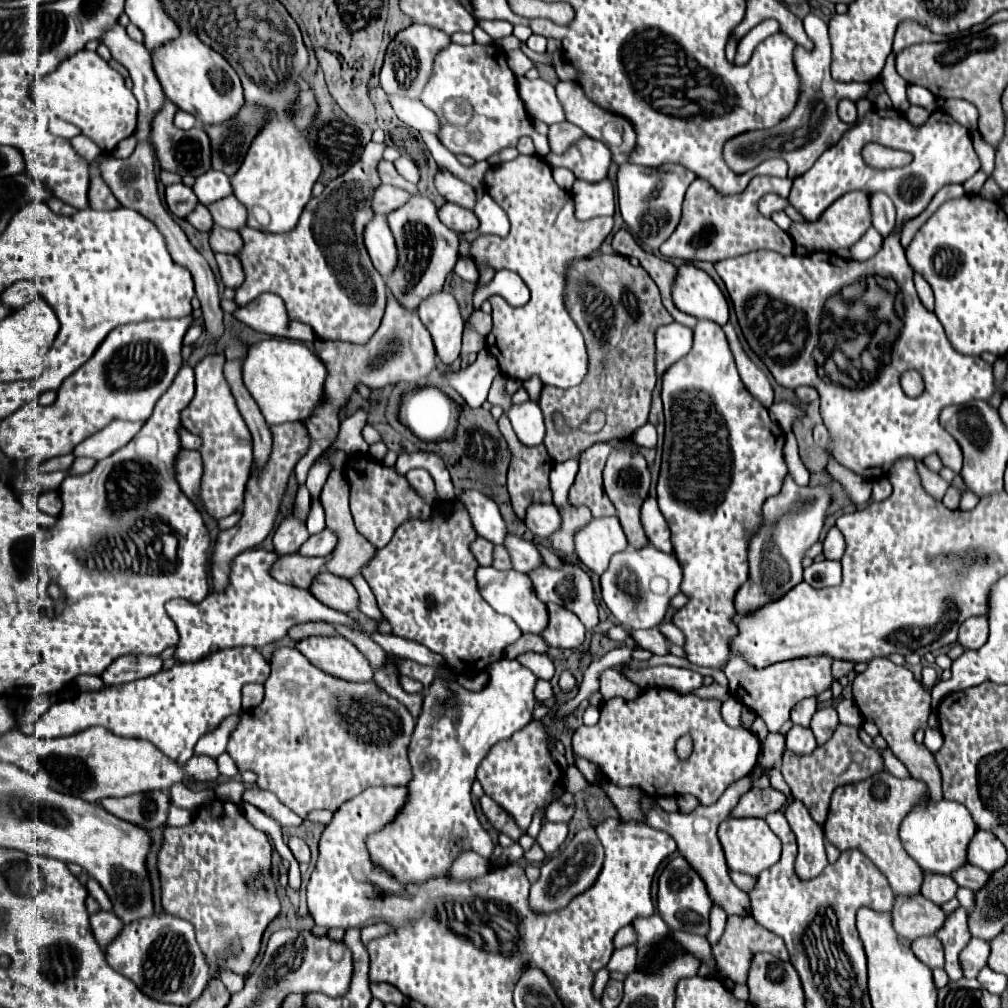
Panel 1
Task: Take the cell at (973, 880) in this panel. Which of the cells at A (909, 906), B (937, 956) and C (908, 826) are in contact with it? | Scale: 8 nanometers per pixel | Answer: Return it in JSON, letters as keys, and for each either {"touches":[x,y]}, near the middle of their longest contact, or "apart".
{"A":"apart","B":"apart","C":{"touches":[957,867]}}

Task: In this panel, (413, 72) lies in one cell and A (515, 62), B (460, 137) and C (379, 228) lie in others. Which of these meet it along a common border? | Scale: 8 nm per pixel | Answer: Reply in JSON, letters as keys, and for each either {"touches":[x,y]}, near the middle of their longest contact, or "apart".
{"A":"apart","B":{"touches":[431,69]},"C":"apart"}

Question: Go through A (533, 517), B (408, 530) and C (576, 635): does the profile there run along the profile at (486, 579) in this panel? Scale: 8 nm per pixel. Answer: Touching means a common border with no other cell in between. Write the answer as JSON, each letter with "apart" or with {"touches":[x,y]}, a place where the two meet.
{"A":"apart","B":{"touches":[491,606]},"C":{"touches":[548,619]}}

